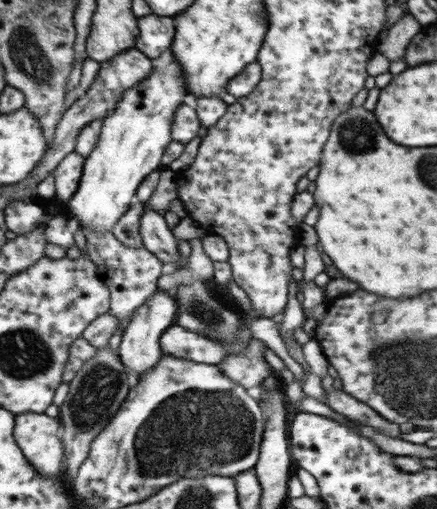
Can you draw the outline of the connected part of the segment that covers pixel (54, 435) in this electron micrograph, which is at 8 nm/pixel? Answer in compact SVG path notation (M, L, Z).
M26 413L17 420L18 444L33 466L49 478L65 472L66 442L61 438L61 428L64 428L62 419L46 413Z

